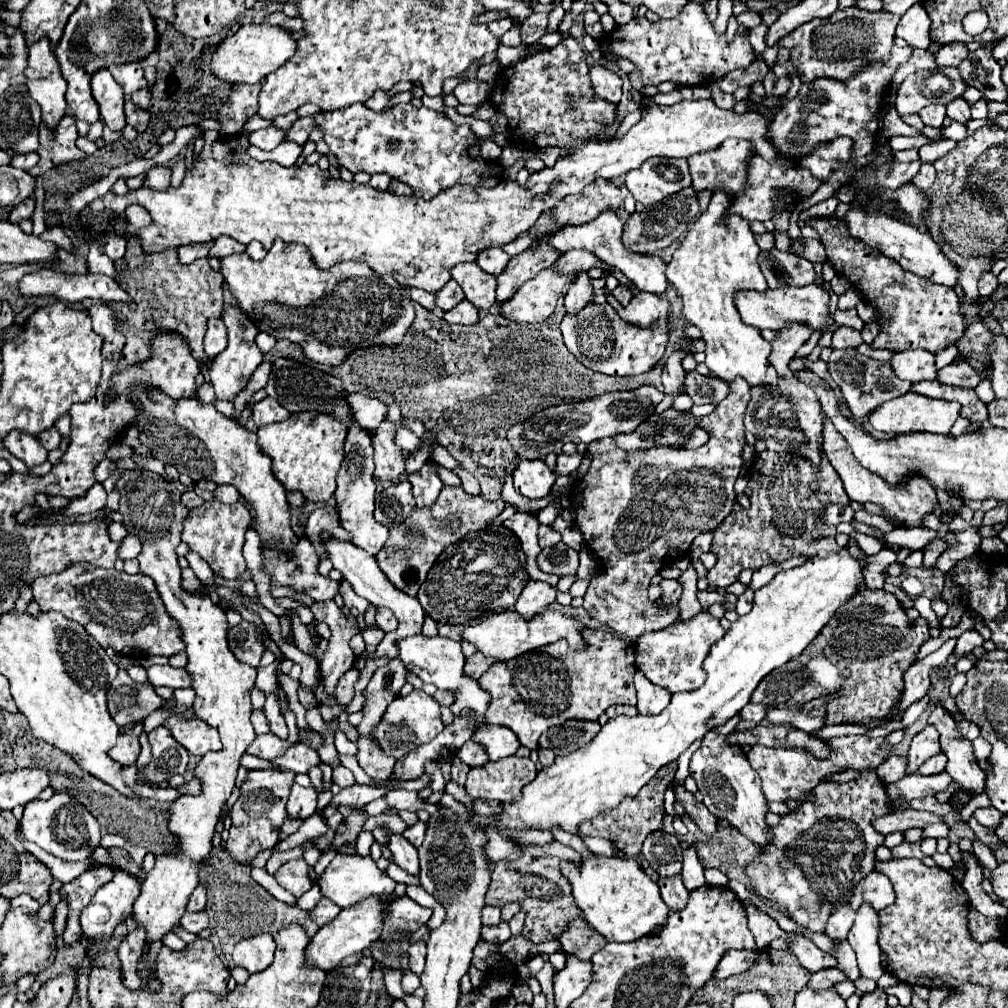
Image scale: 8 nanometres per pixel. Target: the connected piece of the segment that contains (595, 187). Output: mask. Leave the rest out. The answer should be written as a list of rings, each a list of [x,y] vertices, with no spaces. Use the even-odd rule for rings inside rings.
[[[594,180],[580,194],[566,196],[552,214],[562,226],[578,226],[594,220],[604,210],[618,210],[620,202],[622,194],[610,180]]]

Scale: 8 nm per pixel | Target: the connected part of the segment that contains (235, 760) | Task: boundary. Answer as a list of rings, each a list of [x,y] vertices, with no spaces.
[[[126,470],[116,484],[116,490],[122,494],[118,512],[124,516],[126,530],[130,534],[136,534],[144,544],[138,556],[140,572],[156,582],[166,610],[182,628],[182,638],[188,654],[186,670],[192,678],[192,688],[196,692],[194,712],[198,712],[198,718],[202,718],[208,726],[216,728],[222,740],[222,750],[208,752],[194,768],[194,778],[202,784],[202,792],[198,796],[182,794],[170,806],[168,830],[176,838],[176,850],[156,856],[156,864],[146,874],[142,882],[142,892],[134,902],[136,924],[148,930],[146,942],[152,944],[172,932],[174,924],[180,922],[188,898],[198,886],[198,866],[210,856],[214,828],[220,820],[224,802],[234,790],[240,758],[244,756],[248,744],[256,738],[250,724],[250,714],[254,708],[248,694],[256,680],[256,668],[234,660],[234,654],[230,652],[226,640],[228,622],[224,610],[216,606],[208,596],[188,594],[180,586],[182,570],[178,566],[176,546],[180,544],[182,520],[186,520],[188,508],[180,504],[180,492],[176,490],[176,486],[150,470]]]

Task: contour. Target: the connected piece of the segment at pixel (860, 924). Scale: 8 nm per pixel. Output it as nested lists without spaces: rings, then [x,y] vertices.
[[[868,902],[858,908],[856,920],[848,932],[848,942],[858,956],[862,976],[878,980],[884,972],[880,964],[880,946],[878,946],[878,916]]]

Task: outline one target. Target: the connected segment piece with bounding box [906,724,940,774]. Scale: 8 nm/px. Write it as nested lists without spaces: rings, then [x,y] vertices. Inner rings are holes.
[[[928,724],[920,734],[916,734],[912,738],[910,750],[908,750],[908,768],[906,774],[916,772],[922,762],[926,762],[930,756],[936,756],[940,752],[940,744],[938,744],[938,732]]]

